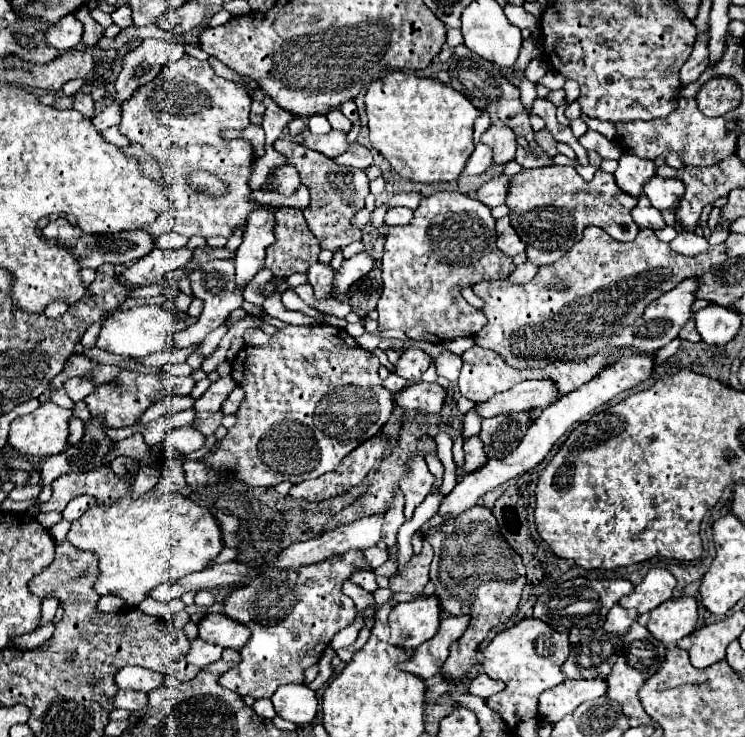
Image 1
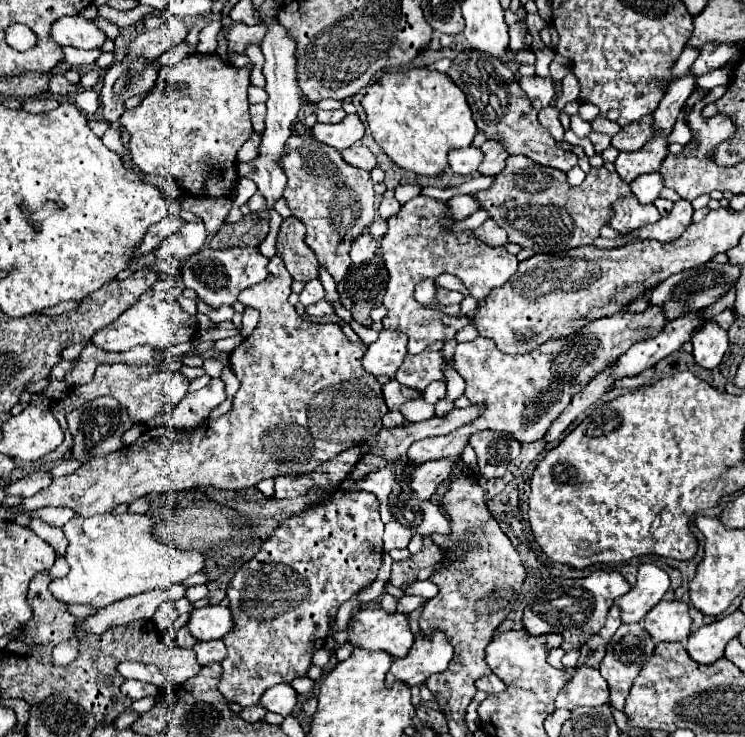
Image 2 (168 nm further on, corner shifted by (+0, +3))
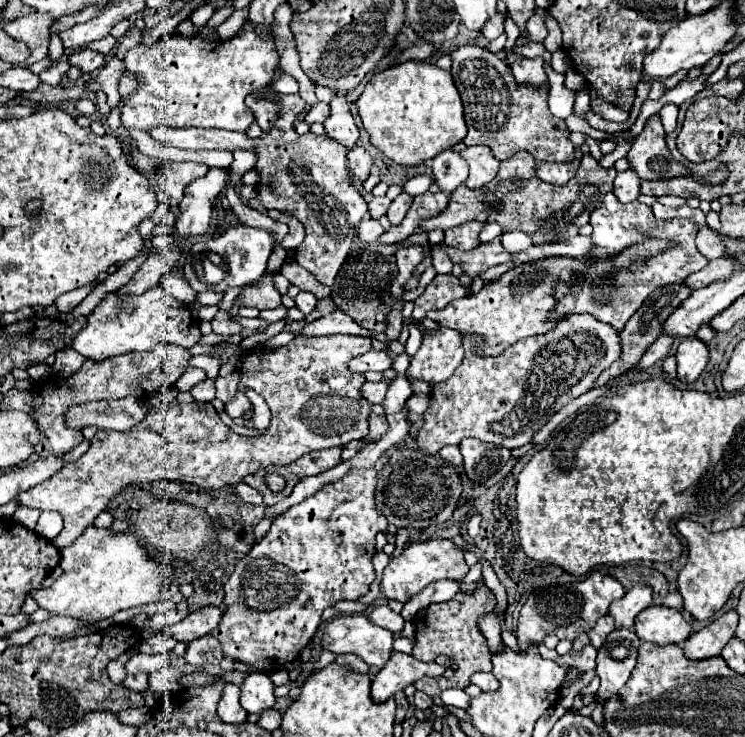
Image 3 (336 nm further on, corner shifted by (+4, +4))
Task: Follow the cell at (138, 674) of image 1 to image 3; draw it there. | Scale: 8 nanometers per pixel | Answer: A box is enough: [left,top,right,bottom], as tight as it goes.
[126,653,168,675]

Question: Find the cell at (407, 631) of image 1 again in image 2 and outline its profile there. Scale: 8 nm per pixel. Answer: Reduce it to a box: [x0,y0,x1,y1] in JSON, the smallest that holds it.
[348,608,414,658]

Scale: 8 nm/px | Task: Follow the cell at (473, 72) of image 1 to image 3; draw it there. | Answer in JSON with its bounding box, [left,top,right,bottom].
[450,45,574,163]

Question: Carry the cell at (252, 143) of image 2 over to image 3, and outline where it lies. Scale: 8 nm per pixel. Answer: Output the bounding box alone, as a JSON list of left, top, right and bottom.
[150,87,368,285]

